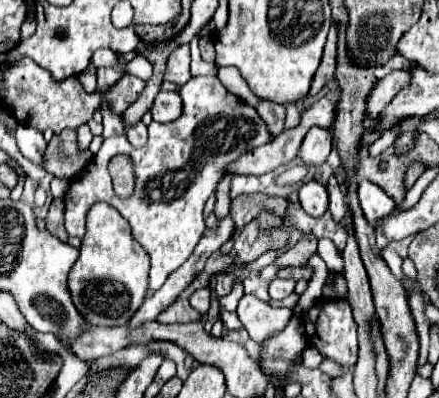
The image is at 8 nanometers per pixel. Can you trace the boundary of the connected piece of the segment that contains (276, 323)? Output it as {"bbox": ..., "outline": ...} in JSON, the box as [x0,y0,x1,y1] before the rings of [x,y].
{"bbox":[237,296,293,344],"outline":[[[243,296],[237,306],[237,316],[251,340],[261,344],[271,332],[283,330],[293,312],[289,308],[273,308],[255,296]]]}

